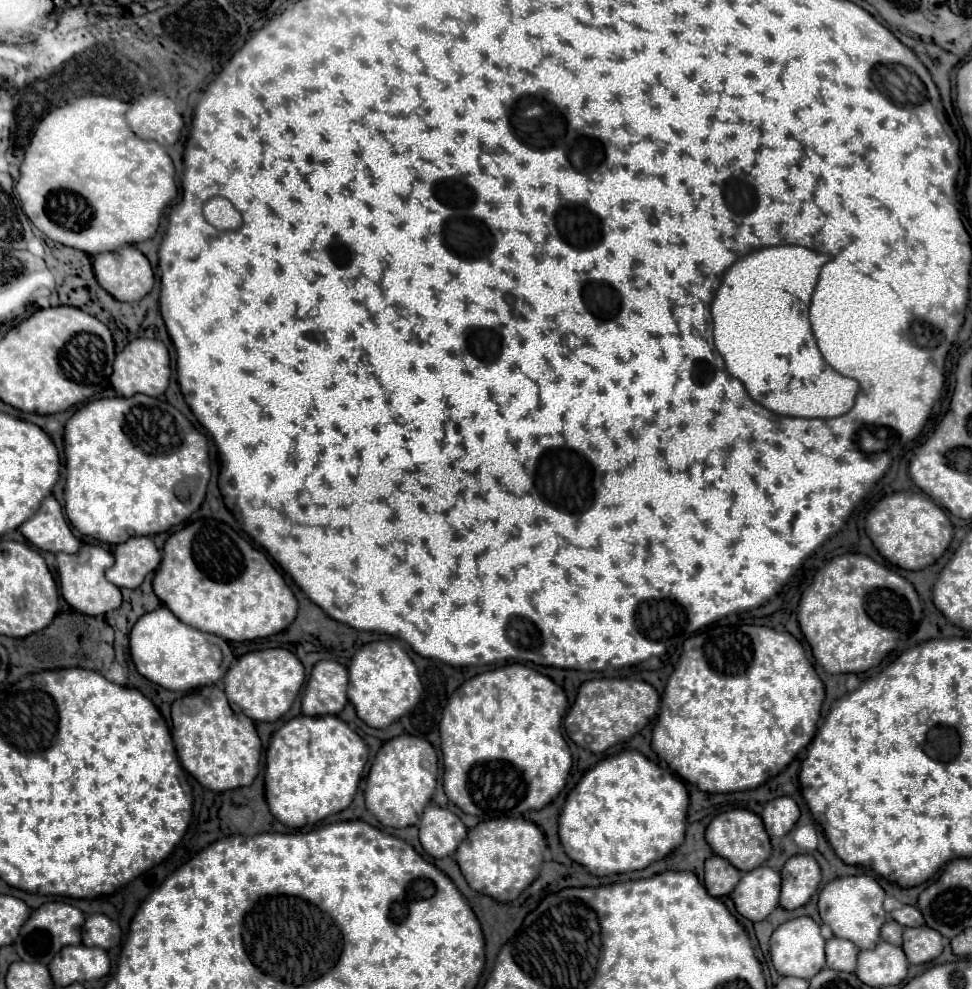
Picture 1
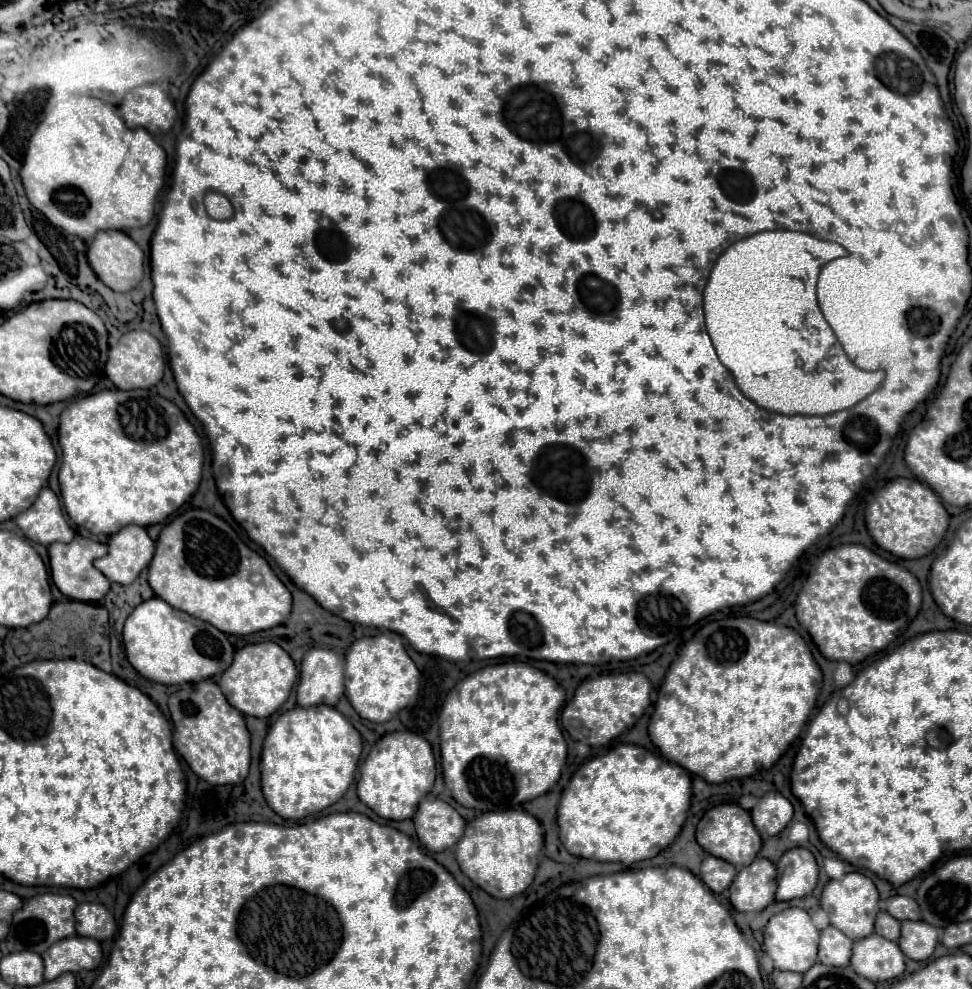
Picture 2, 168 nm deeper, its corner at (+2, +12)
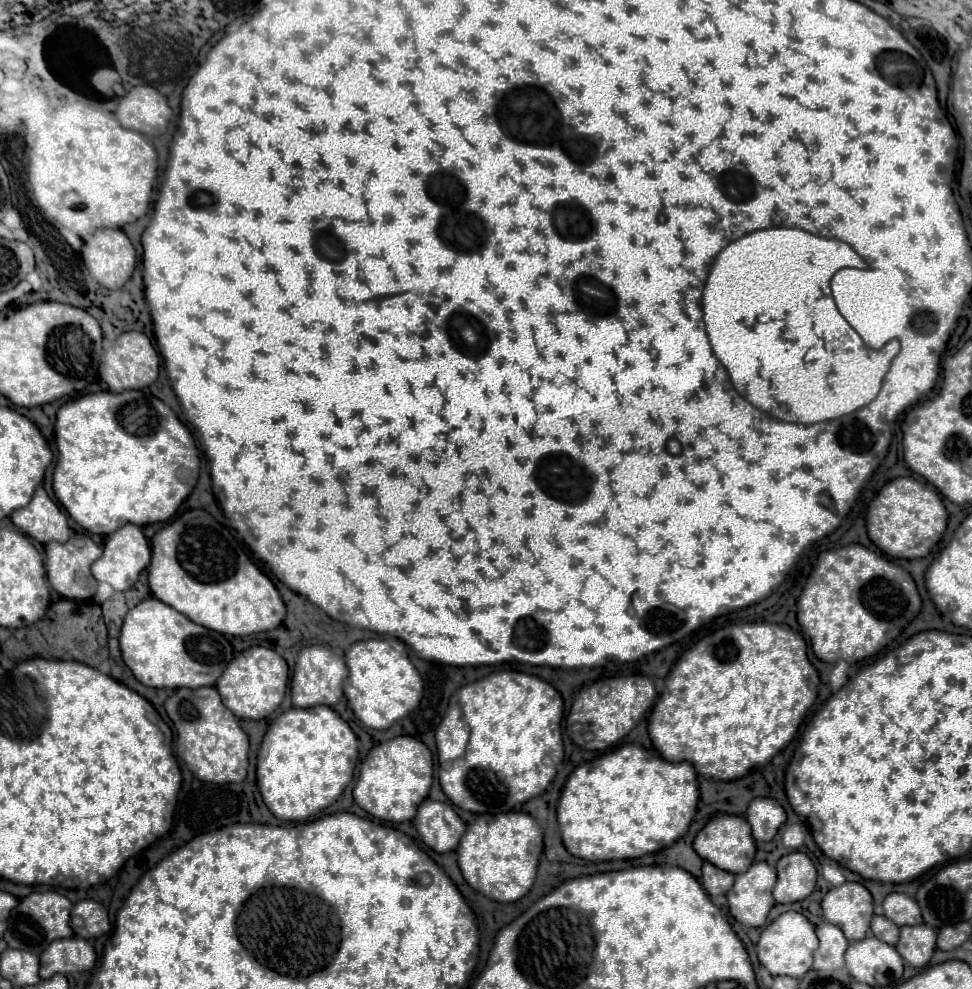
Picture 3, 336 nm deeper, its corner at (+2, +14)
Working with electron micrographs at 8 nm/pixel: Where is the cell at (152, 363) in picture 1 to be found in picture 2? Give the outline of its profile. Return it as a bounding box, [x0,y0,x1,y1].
[106,330,164,390]

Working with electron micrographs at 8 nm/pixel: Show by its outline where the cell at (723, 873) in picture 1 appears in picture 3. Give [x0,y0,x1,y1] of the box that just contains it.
[702,862,734,896]

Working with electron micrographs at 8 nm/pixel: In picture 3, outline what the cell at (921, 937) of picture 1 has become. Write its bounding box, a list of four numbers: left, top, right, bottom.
[896,924,936,968]

